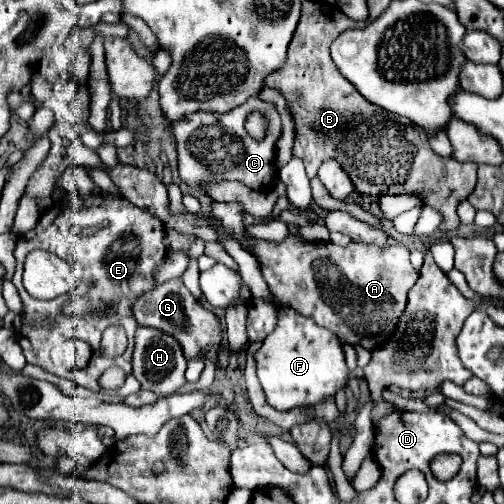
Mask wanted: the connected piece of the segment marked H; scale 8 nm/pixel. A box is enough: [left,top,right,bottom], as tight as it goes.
[133,326,187,394]

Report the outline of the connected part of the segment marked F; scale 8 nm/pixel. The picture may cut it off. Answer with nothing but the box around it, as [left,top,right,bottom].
[255,304,349,410]

